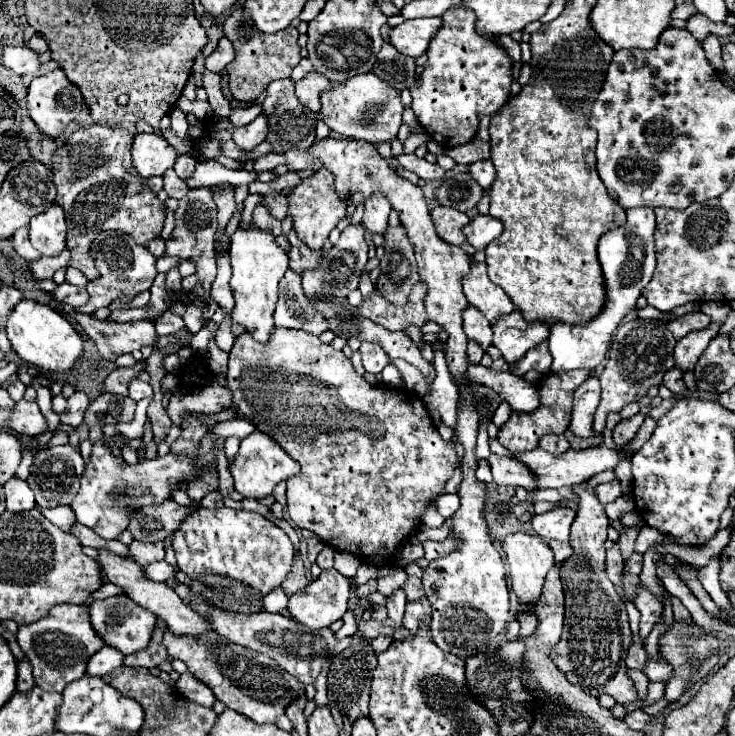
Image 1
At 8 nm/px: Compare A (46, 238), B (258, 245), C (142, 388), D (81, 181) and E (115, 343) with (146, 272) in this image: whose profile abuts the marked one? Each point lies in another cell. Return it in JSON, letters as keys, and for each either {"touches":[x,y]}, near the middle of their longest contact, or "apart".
{"A":"apart","B":"apart","C":"apart","D":{"touches":[97,268]},"E":{"touches":[80,313]}}

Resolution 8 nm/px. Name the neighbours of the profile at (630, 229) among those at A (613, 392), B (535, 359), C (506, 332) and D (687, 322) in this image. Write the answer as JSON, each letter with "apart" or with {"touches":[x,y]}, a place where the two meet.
{"A":{"touches":[611,341]},"B":{"touches":[549,354]},"C":{"touches":[549,331]},"D":"apart"}

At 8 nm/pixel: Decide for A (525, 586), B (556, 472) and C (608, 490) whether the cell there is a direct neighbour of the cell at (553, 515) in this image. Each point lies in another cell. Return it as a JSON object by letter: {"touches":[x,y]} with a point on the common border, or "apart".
{"A":{"touches":[538,535]},"B":"apart","C":"apart"}

